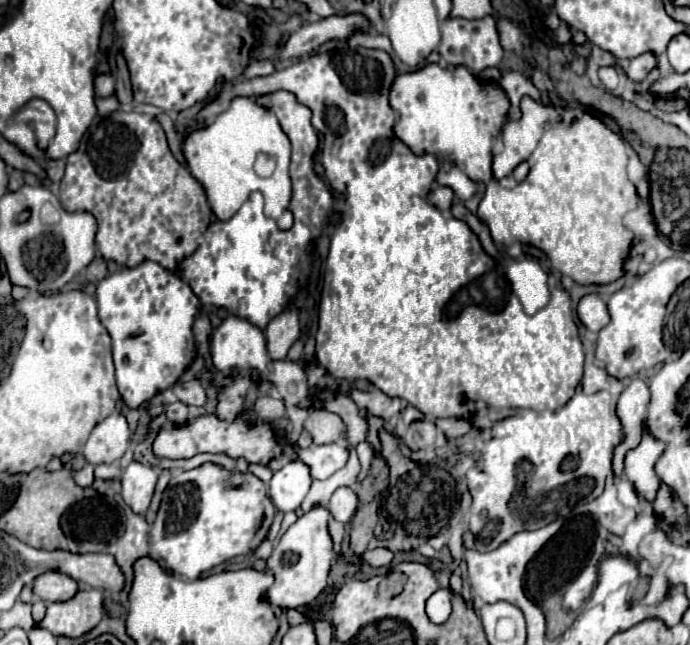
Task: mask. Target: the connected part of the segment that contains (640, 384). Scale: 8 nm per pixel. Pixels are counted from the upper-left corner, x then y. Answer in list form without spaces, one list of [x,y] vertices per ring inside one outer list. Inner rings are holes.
[[[633,379],[623,389],[623,393],[617,401],[617,415],[621,417],[621,425],[625,429],[625,441],[615,449],[615,455],[613,455],[613,475],[615,477],[623,473],[625,453],[635,449],[641,443],[647,403],[649,403],[649,387],[641,379]]]

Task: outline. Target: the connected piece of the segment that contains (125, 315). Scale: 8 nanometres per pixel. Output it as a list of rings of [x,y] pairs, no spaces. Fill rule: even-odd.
[[[145,261],[135,269],[107,275],[97,285],[97,303],[99,319],[113,341],[119,393],[125,405],[139,409],[155,393],[171,387],[193,363],[197,355],[193,319],[199,309],[199,299],[181,277],[153,261]]]

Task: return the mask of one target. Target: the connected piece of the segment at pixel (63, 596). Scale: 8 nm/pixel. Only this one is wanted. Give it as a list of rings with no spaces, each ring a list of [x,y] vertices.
[[[43,573],[41,577],[37,577],[33,587],[33,593],[41,597],[45,603],[69,601],[75,597],[77,591],[79,591],[79,583],[63,573]]]

